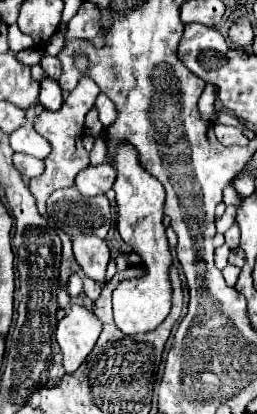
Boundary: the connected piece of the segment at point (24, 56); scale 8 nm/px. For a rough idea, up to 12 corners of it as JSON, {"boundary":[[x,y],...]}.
{"boundary":[[39,48],[17,52],[17,60],[29,66],[39,64]]}

